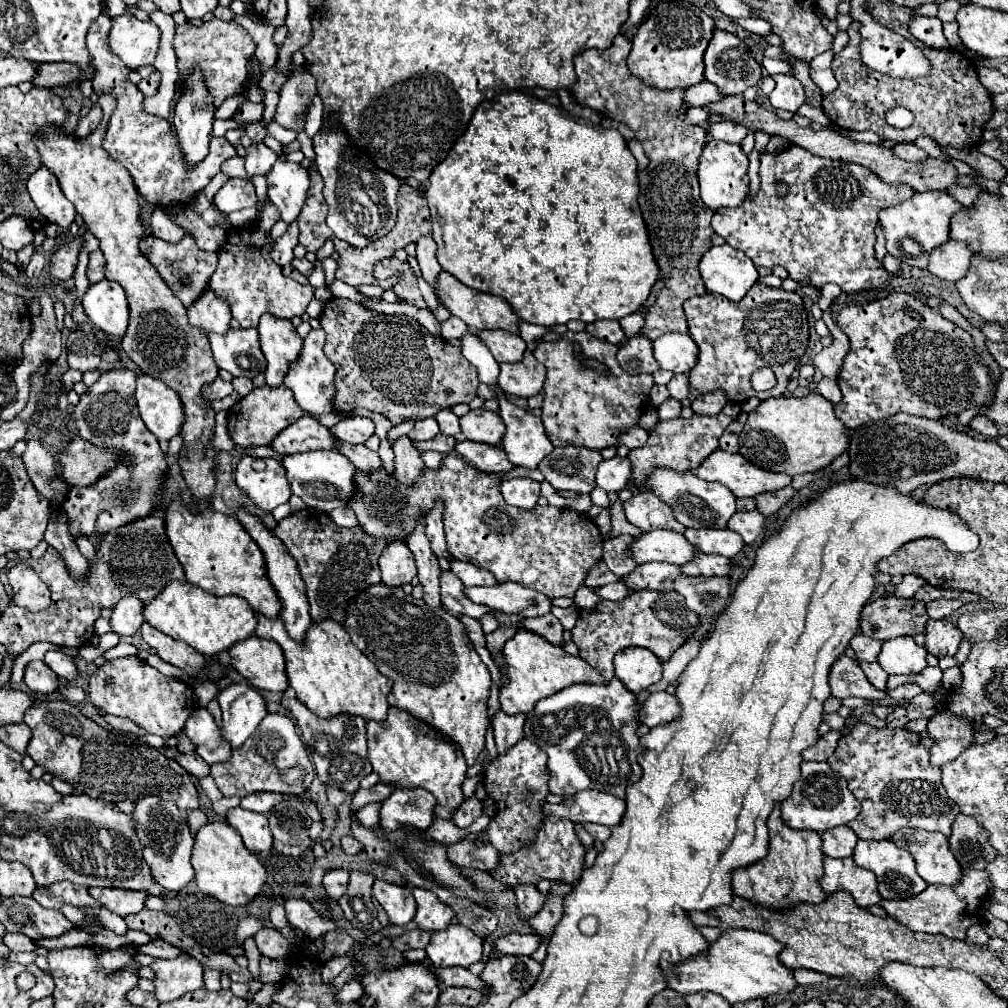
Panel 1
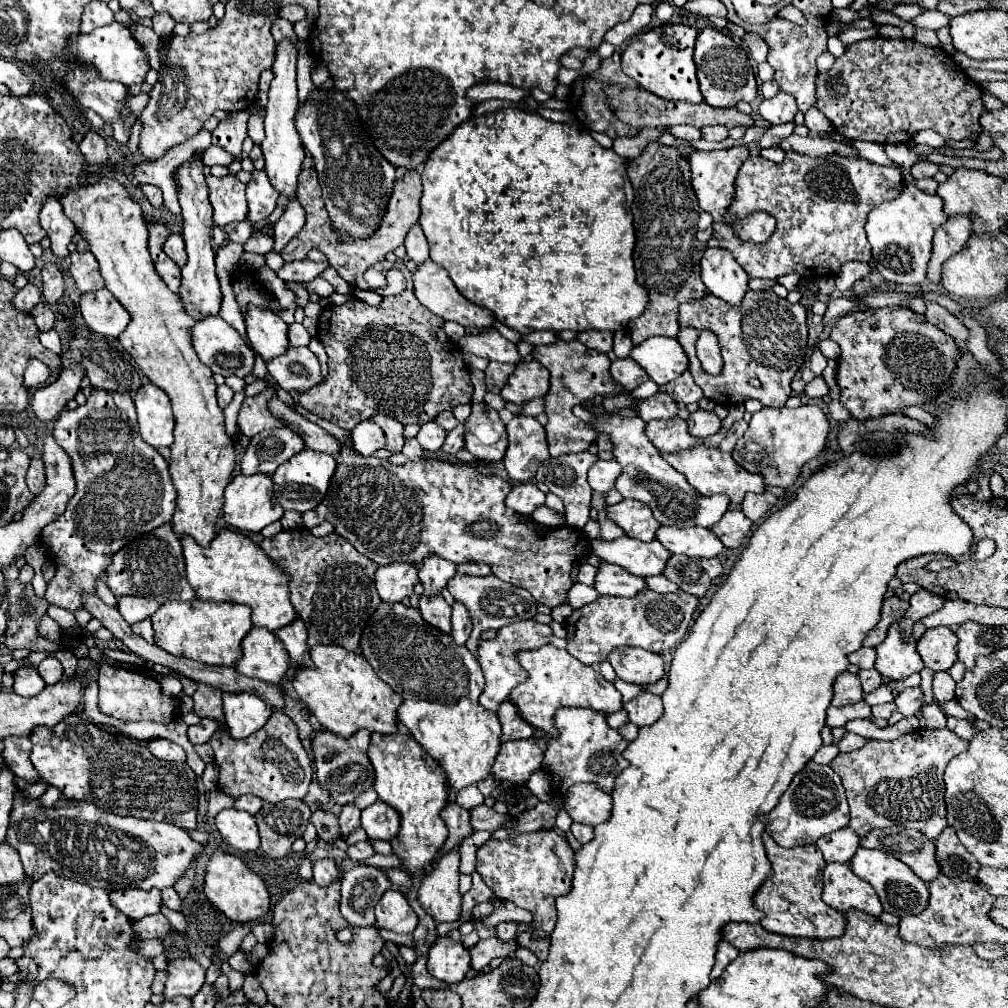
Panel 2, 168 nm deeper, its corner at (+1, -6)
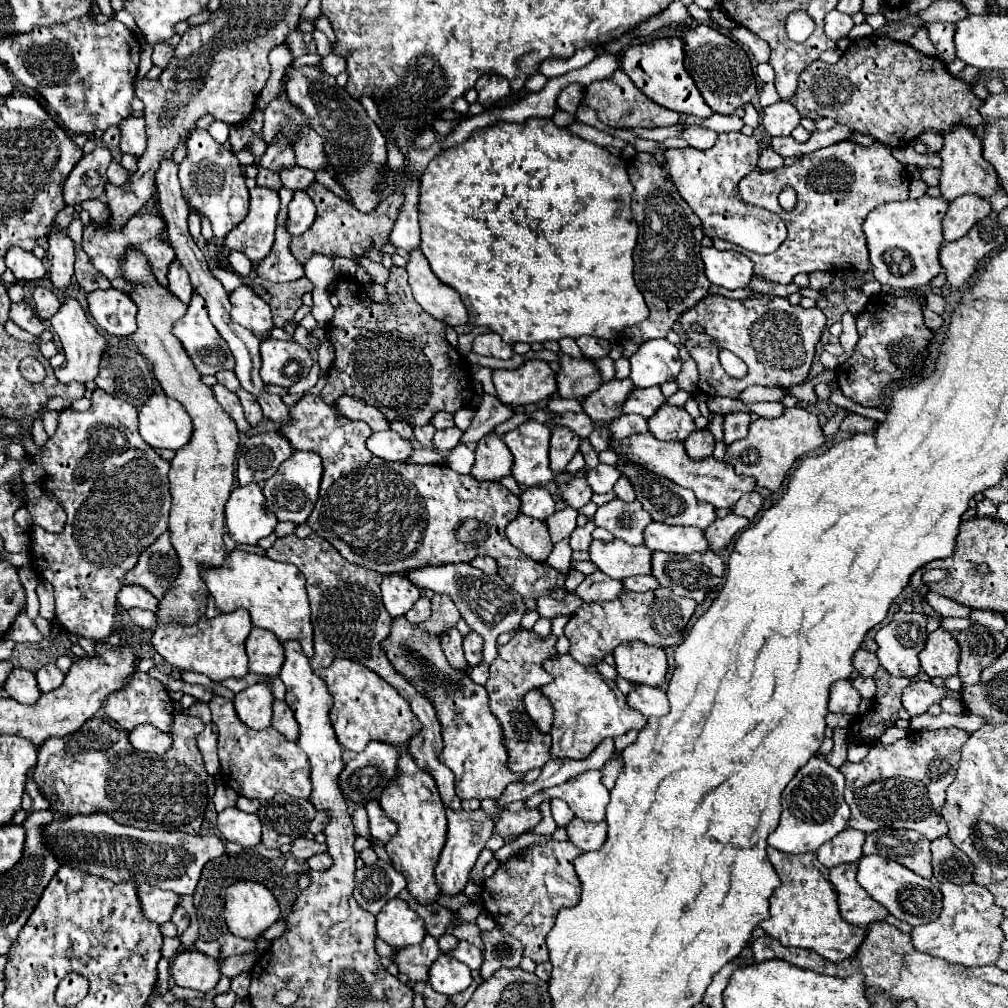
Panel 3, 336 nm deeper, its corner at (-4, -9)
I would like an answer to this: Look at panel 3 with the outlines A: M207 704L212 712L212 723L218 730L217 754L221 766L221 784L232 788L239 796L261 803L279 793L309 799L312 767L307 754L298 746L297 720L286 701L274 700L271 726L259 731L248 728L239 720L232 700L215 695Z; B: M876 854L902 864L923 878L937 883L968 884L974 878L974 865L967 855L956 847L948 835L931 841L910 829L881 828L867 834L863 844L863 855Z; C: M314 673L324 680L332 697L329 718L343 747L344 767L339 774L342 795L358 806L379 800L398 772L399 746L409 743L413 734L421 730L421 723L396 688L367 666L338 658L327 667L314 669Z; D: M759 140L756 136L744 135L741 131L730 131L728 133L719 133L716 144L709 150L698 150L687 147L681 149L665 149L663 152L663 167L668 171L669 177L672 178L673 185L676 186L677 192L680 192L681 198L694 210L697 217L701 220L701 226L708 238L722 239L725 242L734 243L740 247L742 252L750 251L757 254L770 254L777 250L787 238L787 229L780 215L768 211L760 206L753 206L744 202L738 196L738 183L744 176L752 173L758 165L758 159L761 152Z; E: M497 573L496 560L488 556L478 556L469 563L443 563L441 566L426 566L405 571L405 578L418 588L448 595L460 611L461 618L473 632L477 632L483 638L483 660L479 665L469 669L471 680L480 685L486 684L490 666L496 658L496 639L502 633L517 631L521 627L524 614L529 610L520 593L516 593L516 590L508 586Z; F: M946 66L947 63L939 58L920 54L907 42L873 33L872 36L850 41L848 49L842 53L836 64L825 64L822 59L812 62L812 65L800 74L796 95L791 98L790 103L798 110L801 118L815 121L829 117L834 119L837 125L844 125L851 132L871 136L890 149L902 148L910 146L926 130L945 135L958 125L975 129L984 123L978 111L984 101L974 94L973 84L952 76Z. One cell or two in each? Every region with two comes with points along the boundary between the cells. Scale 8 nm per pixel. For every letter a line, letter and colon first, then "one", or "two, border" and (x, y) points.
A: two, border (271, 726), (275, 727), (285, 737), (296, 741)
B: two, border (931, 841), (930, 853), (933, 878)
C: two, border (398, 747), (386, 741), (372, 740), (361, 751), (343, 749)
D: one
E: two, border (469, 563), (488, 574), (496, 574)
F: one

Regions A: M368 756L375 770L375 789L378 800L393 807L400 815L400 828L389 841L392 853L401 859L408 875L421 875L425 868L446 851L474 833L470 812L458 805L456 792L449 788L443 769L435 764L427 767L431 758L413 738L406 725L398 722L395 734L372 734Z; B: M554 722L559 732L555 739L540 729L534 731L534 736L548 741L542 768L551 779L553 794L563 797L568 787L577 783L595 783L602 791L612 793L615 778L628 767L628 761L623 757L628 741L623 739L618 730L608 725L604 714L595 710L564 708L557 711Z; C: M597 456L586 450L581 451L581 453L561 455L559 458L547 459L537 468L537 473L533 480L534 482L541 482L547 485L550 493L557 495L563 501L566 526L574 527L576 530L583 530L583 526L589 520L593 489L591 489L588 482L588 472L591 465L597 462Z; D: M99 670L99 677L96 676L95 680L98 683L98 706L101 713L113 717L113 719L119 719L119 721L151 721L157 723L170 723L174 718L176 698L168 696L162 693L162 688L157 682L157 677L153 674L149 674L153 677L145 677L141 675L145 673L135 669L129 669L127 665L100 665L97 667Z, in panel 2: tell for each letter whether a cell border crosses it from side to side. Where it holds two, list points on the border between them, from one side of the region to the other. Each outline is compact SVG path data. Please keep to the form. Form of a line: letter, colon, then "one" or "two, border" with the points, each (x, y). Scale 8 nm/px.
A: two, border (449, 788), (446, 801), (439, 811), (447, 836), (438, 855)
B: one
C: one
D: one

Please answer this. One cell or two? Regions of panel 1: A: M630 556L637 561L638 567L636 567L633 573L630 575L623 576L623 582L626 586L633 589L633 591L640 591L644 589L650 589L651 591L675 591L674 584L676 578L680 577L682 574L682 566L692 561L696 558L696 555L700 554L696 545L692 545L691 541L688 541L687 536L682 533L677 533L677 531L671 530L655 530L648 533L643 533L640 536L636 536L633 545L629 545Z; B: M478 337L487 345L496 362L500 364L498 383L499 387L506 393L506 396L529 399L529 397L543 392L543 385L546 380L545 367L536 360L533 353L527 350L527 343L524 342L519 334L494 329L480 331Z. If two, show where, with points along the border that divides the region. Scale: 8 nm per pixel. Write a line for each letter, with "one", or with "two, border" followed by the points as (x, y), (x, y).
A: two, border (638, 564), (650, 561), (665, 561), (678, 564), (681, 567)
B: two, border (526, 349), (523, 352), (522, 358), (517, 362), (503, 362), (500, 364)

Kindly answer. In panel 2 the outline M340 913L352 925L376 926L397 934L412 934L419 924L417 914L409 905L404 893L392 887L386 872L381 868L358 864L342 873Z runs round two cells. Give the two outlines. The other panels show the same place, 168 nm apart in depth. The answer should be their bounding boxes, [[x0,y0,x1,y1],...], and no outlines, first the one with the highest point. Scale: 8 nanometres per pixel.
[[340,864,392,926],[374,888,419,934]]

